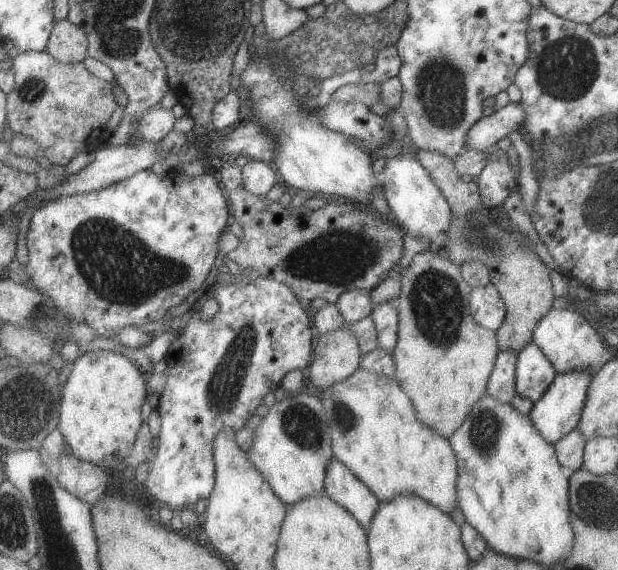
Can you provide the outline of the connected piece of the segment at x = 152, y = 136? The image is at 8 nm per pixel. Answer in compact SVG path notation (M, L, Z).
M158 105L144 114L135 127L141 135L141 140L158 143L172 132L176 121L172 110L166 110Z

